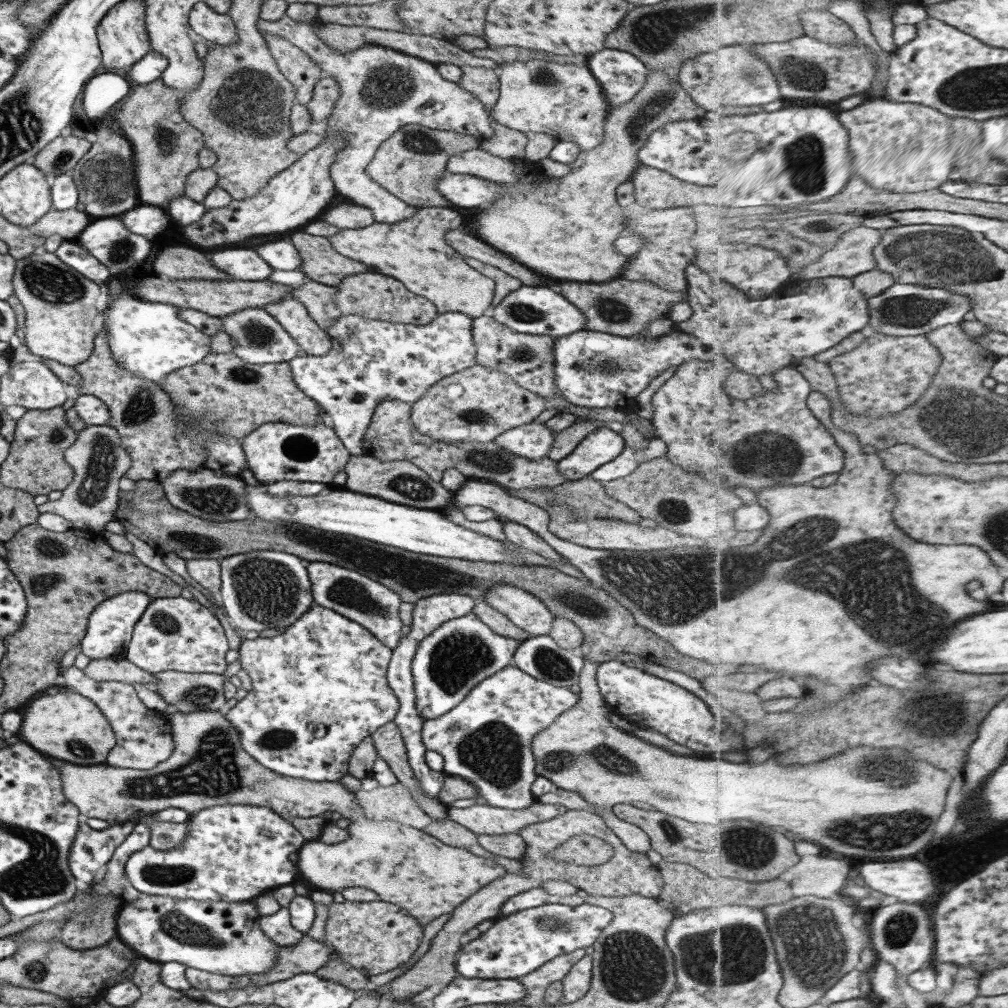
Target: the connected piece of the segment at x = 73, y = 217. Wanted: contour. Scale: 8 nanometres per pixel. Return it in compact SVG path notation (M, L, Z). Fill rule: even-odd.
M69 208L69 210L51 209L43 214L36 223L29 225L27 230L44 239L55 234L61 236L62 241L75 240L90 221L91 218L84 211L75 208Z

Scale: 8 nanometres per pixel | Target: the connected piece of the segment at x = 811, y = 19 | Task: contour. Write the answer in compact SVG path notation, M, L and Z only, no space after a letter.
M827 9L806 10L801 14L801 20L807 35L825 43L845 45L856 39L851 26L828 12Z

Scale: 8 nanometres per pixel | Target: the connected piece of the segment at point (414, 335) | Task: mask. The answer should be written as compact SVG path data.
M457 312L439 313L422 326L382 322L361 318L357 314L340 314L329 329L323 329L330 339L330 349L321 356L295 357L288 361L295 386L313 400L326 415L337 438L350 456L361 456L363 434L375 406L383 401L412 404L421 399L425 390L439 379L475 365L475 346L472 344L471 318Z

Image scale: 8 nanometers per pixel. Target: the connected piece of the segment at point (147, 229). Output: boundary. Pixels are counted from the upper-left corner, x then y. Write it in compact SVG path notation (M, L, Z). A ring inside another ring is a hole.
M138 203L135 207L121 214L123 226L144 238L163 235L169 223L167 211L157 206Z

